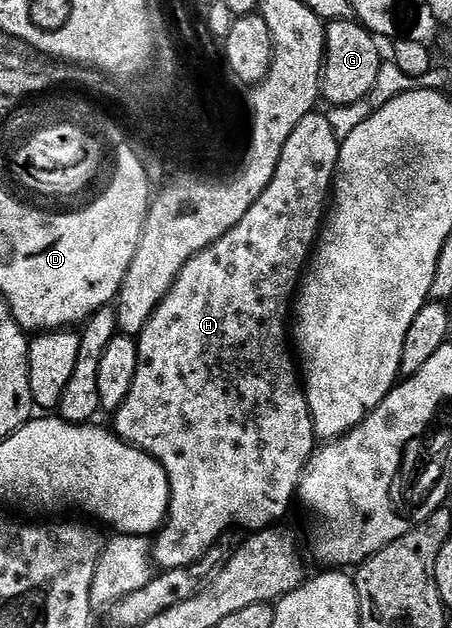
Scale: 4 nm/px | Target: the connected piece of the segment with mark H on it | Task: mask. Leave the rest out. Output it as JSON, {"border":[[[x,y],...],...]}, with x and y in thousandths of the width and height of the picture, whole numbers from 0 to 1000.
{"border":[[[692,178],[684,185],[675,185],[675,191],[666,191],[666,197],[657,197],[657,204],[648,204],[648,217],[639,217],[639,223],[631,223],[631,242],[622,242],[622,255],[613,261],[613,274],[604,280],[604,287],[595,293],[595,299],[586,299],[586,306],[577,306],[577,312],[569,318],[569,325],[560,325],[560,331],[551,331],[551,338],[542,338],[542,344],[533,349],[533,357],[524,357],[507,369],[498,369],[498,376],[489,376],[489,382],[480,382],[462,395],[454,395],[436,408],[427,408],[427,414],[418,414],[418,420],[409,420],[409,427],[400,427],[400,433],[392,439],[392,446],[383,452],[383,459],[365,471],[365,478],[356,478],[356,484],[338,497],[338,503],[330,510],[330,516],[321,516],[321,522],[303,535],[308,559],[303,561],[303,599],[294,599],[294,618],[285,618],[285,631],[277,631],[277,643],[268,643],[263,653],[252,654],[254,678],[250,677],[252,689],[261,691],[274,704],[283,704],[288,710],[301,710],[308,717],[316,717],[330,726],[338,726],[356,739],[356,745],[365,745],[365,752],[374,758],[374,771],[378,772],[378,807],[369,812],[369,828],[361,834],[358,844],[350,846],[347,855],[338,863],[338,895],[354,909],[365,908],[414,908],[423,904],[438,889],[449,889],[476,869],[476,861],[491,854],[500,844],[511,844],[518,838],[531,838],[533,842],[546,844],[538,847],[562,847],[569,844],[586,844],[611,836],[615,825],[626,825],[635,818],[635,811],[644,806],[644,798],[650,801],[657,793],[662,779],[662,766],[670,756],[670,747],[679,744],[679,736],[688,731],[690,723],[701,715],[701,699],[697,694],[697,677],[692,675],[692,662],[684,656],[684,643],[679,642],[679,623],[666,613],[666,596],[657,588],[655,572],[648,568],[646,559],[639,556],[639,502],[648,494],[648,476],[655,473],[657,463],[666,454],[666,444],[675,436],[675,425],[681,422],[684,412],[692,404],[692,393],[699,390],[701,381],[710,371],[710,361],[719,354],[719,339],[715,341],[715,326],[726,326],[728,311],[737,303],[741,288],[741,272],[750,268],[750,236],[754,231],[752,215],[746,212],[743,196],[721,188],[708,178]]]}

